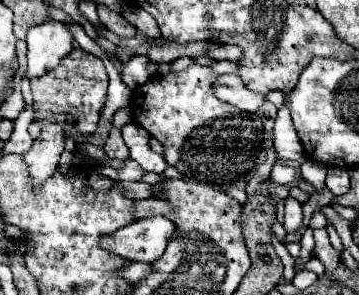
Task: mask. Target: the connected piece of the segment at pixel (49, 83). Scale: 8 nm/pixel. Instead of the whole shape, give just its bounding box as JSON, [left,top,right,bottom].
[31,48,107,136]

